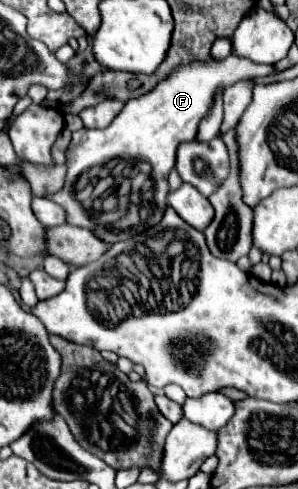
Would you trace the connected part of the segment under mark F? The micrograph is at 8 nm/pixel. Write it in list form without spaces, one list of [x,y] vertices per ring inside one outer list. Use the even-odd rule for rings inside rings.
[[[230,54],[228,58],[222,58],[222,60],[208,58],[208,60],[196,60],[196,62],[176,66],[176,70],[172,70],[172,74],[168,78],[158,82],[154,90],[150,90],[148,94],[144,94],[140,98],[128,100],[124,104],[124,108],[120,110],[120,114],[110,122],[108,128],[104,128],[104,130],[82,128],[82,130],[72,134],[72,146],[66,152],[66,164],[68,164],[66,184],[60,192],[56,192],[54,196],[48,196],[48,198],[58,202],[60,206],[64,206],[64,210],[68,214],[68,224],[88,228],[108,244],[124,240],[126,232],[110,232],[92,220],[92,216],[76,200],[74,184],[82,172],[86,172],[92,166],[104,166],[108,160],[112,160],[116,156],[138,158],[138,160],[144,160],[152,166],[152,178],[154,178],[154,186],[156,186],[156,192],[154,192],[156,212],[146,222],[146,226],[158,224],[158,220],[166,208],[166,196],[168,196],[166,178],[168,178],[170,170],[174,168],[176,148],[180,142],[196,138],[198,124],[202,122],[202,118],[206,118],[210,114],[216,92],[230,86],[234,80],[268,76],[272,72],[274,72],[274,66],[258,66],[258,64],[248,62],[244,58],[236,58],[234,54]]]

